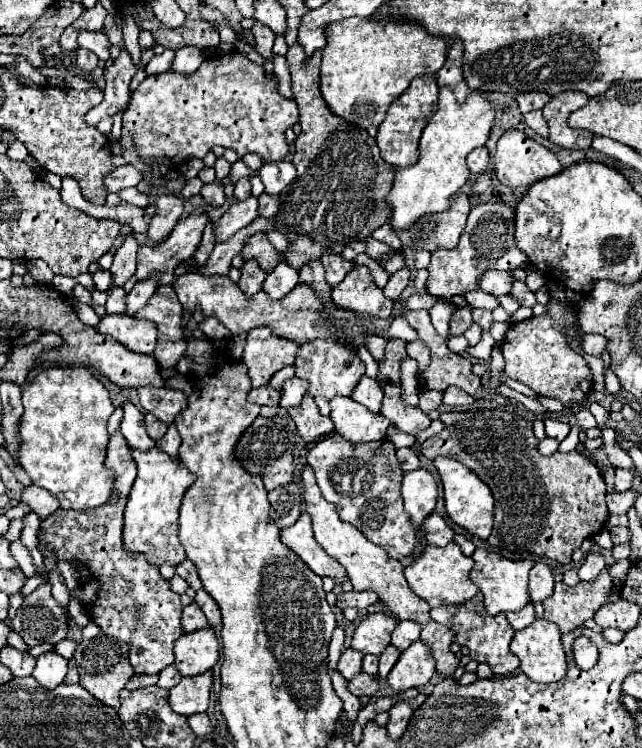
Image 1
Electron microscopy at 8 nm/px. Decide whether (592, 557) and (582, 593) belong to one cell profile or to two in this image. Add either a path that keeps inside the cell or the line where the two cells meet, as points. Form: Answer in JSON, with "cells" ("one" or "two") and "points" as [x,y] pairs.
{"cells":"two","points":[[580,581],[590,582],[591,580],[595,580],[595,578],[597,578],[597,576],[599,576],[599,574],[606,567],[608,567]]}

